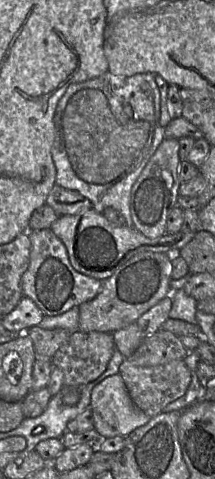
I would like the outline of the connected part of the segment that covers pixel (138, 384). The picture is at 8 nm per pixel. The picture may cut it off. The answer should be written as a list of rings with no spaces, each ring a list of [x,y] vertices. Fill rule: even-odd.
[[[125,359],[120,365],[119,375],[135,406],[150,418],[162,413],[168,404],[181,398],[191,383],[191,372],[184,360],[173,360],[162,365],[141,367]]]

